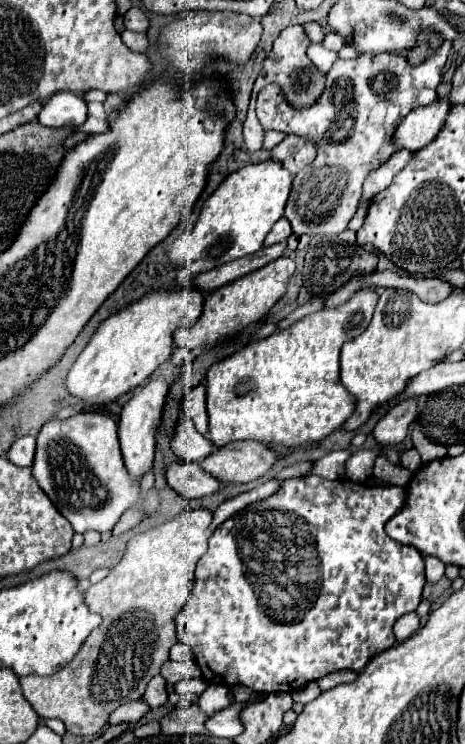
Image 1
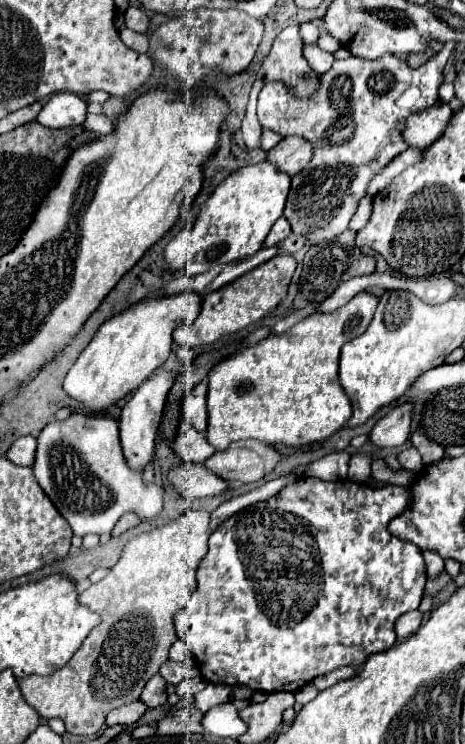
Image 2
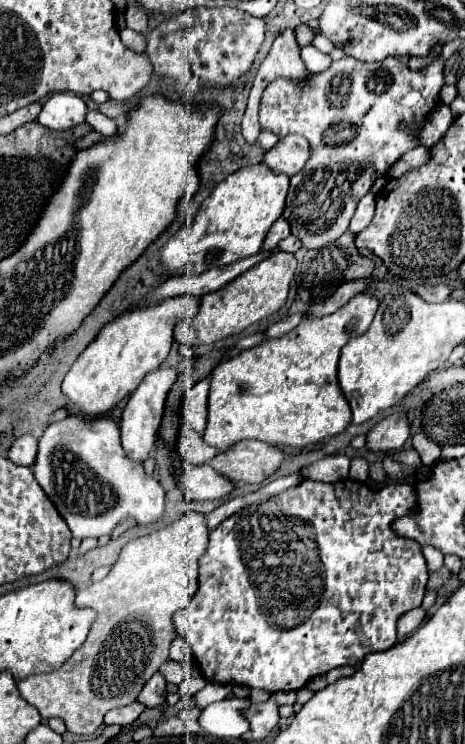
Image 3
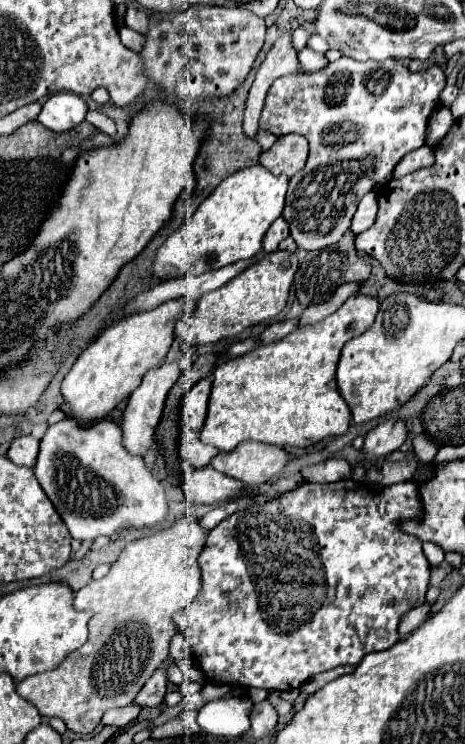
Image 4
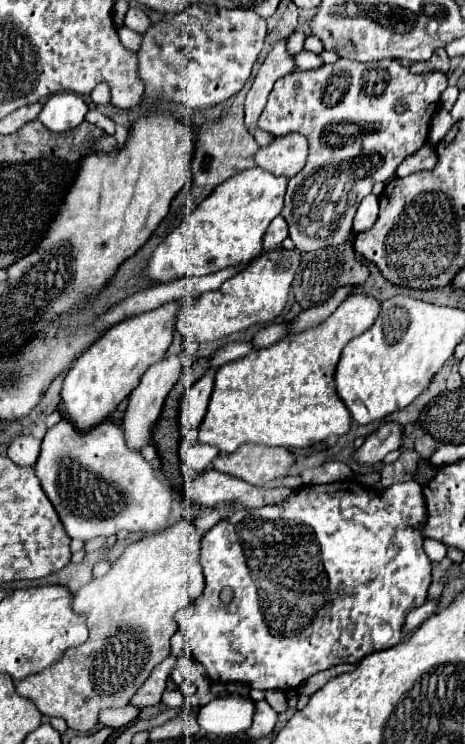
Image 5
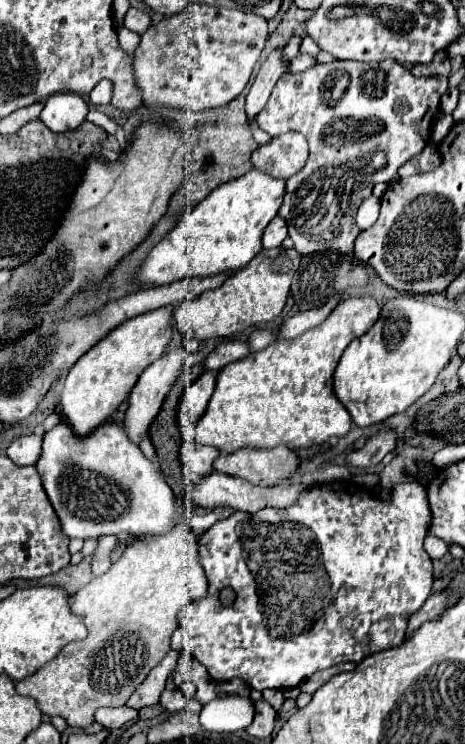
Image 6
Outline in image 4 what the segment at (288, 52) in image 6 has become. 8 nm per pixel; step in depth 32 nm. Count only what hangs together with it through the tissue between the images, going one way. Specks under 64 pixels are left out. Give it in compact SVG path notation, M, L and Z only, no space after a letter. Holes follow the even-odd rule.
M298 26L296 30L292 30L292 40L294 40L294 48L302 50L306 46L306 40L310 38L310 32L304 26Z

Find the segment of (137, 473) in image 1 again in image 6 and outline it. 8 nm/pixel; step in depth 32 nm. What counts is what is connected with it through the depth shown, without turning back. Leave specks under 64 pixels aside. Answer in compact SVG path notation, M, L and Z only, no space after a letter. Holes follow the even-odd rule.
M178 348L174 352L168 352L164 354L162 358L158 358L154 364L150 364L144 374L140 376L138 384L134 386L134 390L130 392L130 398L128 398L128 410L126 410L126 418L124 418L124 428L126 428L126 434L130 438L132 444L140 444L140 440L144 436L148 436L148 428L150 424L154 422L154 418L158 416L160 412L160 406L166 398L166 394L170 392L172 384L176 382L176 378L180 376L180 368L182 368L182 362L186 358L186 350L184 348Z

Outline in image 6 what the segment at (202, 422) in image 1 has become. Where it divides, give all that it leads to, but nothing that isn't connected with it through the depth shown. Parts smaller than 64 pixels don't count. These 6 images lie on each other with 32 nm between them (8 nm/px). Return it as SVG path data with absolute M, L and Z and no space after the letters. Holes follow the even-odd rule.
M204 372L196 382L188 386L184 396L180 399L178 406L177 420L184 428L194 428L202 414L206 412L206 406L210 402L210 396L214 392L216 384L216 374L214 372Z

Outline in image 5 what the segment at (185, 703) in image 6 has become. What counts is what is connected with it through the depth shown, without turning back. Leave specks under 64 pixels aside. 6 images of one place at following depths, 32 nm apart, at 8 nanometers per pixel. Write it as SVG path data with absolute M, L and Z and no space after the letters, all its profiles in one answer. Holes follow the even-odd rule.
M178 688L172 690L172 692L166 692L164 698L162 698L162 704L166 704L168 708L182 708L184 702L186 702L186 698Z

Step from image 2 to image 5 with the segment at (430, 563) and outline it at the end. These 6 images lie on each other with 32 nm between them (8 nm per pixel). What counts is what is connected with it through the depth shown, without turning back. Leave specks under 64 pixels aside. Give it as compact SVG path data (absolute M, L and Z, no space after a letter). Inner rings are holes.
M424 540L424 552L432 562L440 562L446 556L446 546L436 540Z

